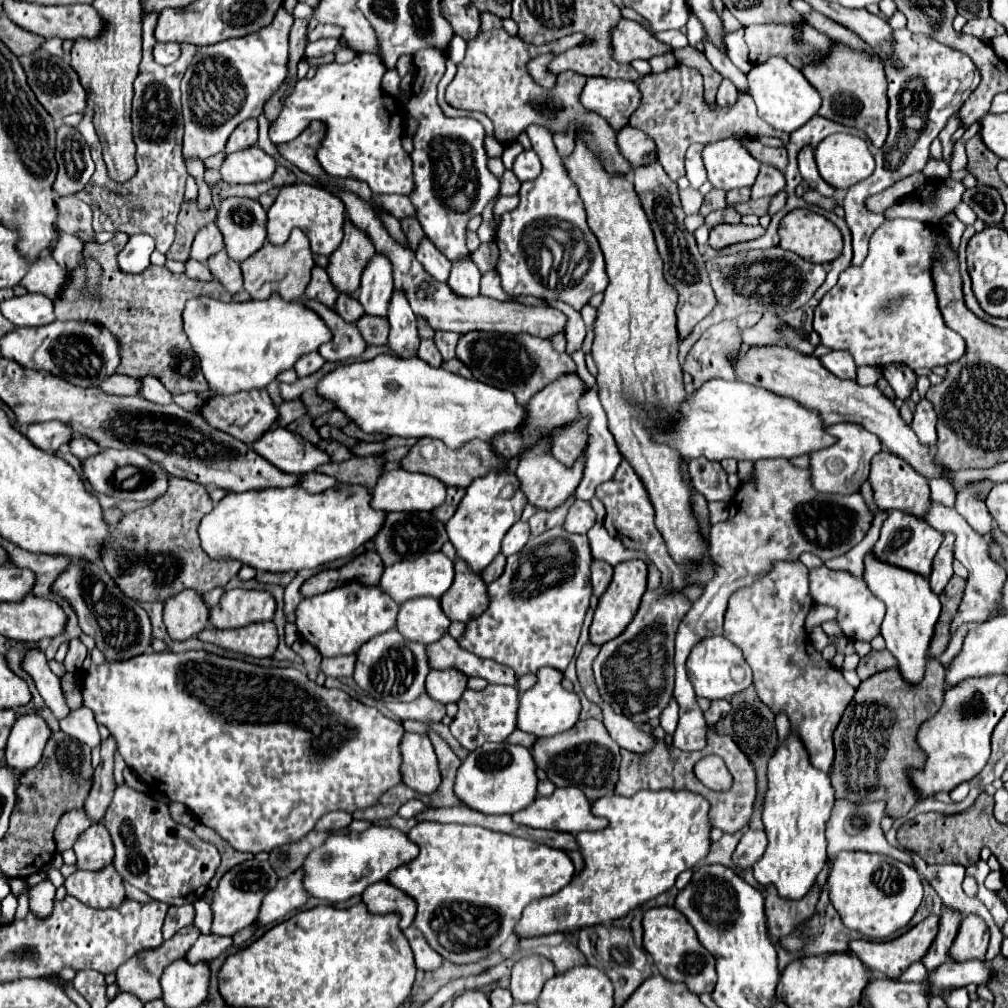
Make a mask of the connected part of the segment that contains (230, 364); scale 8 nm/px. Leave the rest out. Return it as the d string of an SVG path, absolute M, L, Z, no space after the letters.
M276 294L268 300L248 302L220 302L204 296L192 298L184 308L184 330L214 394L266 388L280 372L292 368L300 354L314 352L332 338L318 314L302 302L284 302Z

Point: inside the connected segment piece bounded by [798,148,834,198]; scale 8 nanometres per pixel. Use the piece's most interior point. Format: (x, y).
(808, 169)

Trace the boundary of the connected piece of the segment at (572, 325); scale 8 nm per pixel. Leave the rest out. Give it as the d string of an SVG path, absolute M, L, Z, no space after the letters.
M561 300L548 301L549 306L559 310L564 310L564 314L568 314L568 326L566 326L566 354L574 354L576 350L580 350L582 340L586 336L586 326L584 320L580 316L580 312L572 310L568 304Z

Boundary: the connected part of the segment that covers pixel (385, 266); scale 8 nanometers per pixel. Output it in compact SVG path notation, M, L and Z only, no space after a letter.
M374 254L362 274L358 290L358 302L362 304L364 314L386 318L392 292L392 264L388 264L388 258Z

